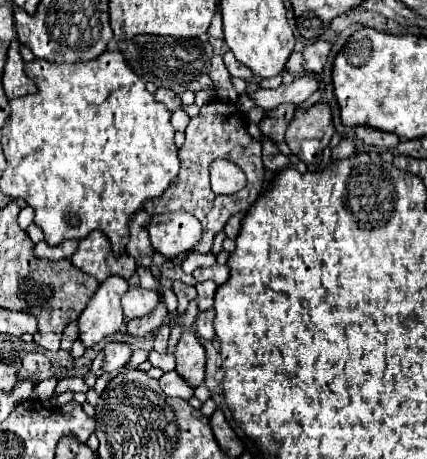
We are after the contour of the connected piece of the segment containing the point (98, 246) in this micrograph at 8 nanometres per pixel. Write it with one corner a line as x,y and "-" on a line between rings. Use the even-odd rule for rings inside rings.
100,230
90,232
84,240
80,240
76,252
72,254
72,264
82,272
98,278
98,282
106,280
112,274
120,274
126,280
136,270
136,262
130,254
114,254
110,252
110,240

